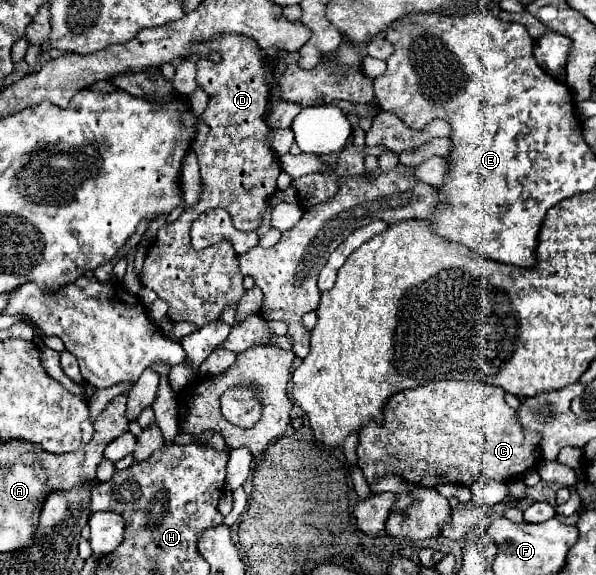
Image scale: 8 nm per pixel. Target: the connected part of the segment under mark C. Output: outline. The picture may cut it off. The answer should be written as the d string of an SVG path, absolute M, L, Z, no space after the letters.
M432 381L390 397L384 407L384 423L368 423L360 431L358 467L368 485L374 485L388 473L420 487L438 487L442 483L472 485L482 477L510 483L538 467L542 457L540 439L540 433L522 427L516 411L504 401L504 391L500 387L476 381Z

